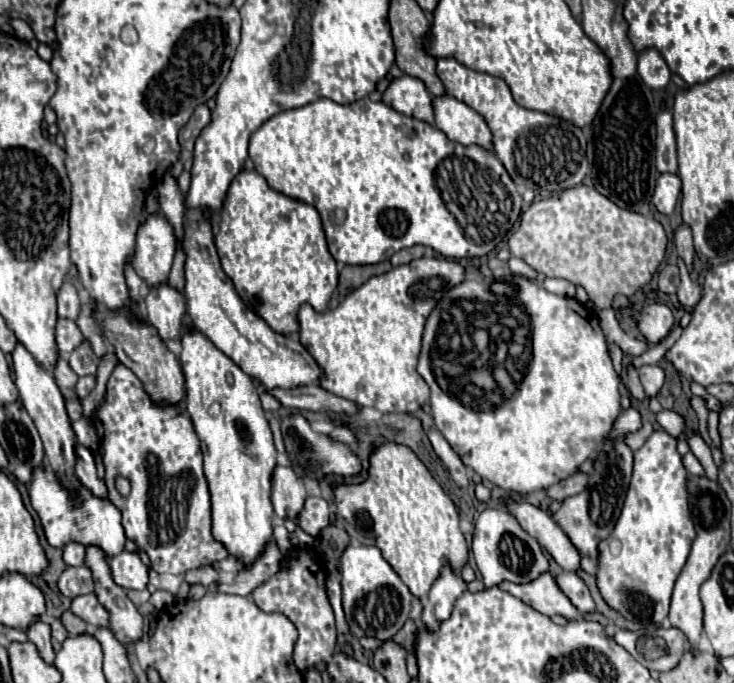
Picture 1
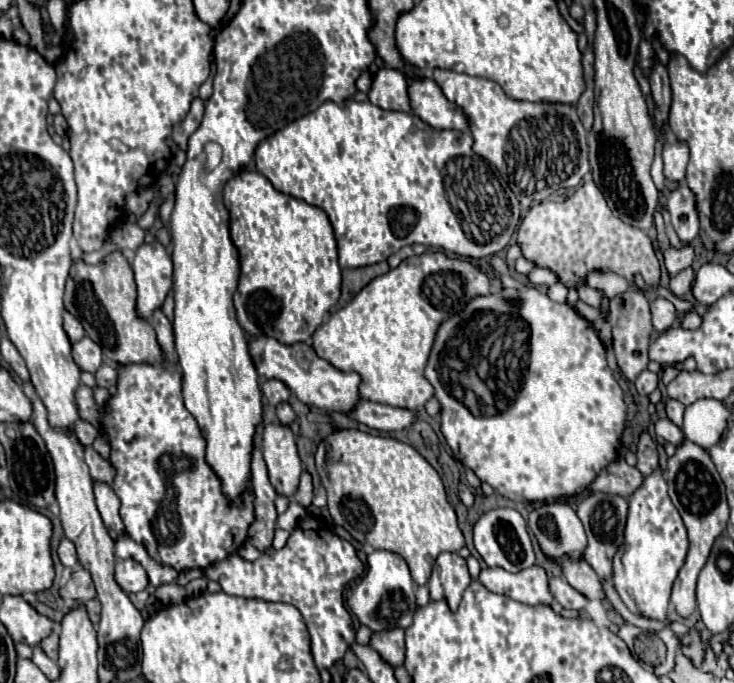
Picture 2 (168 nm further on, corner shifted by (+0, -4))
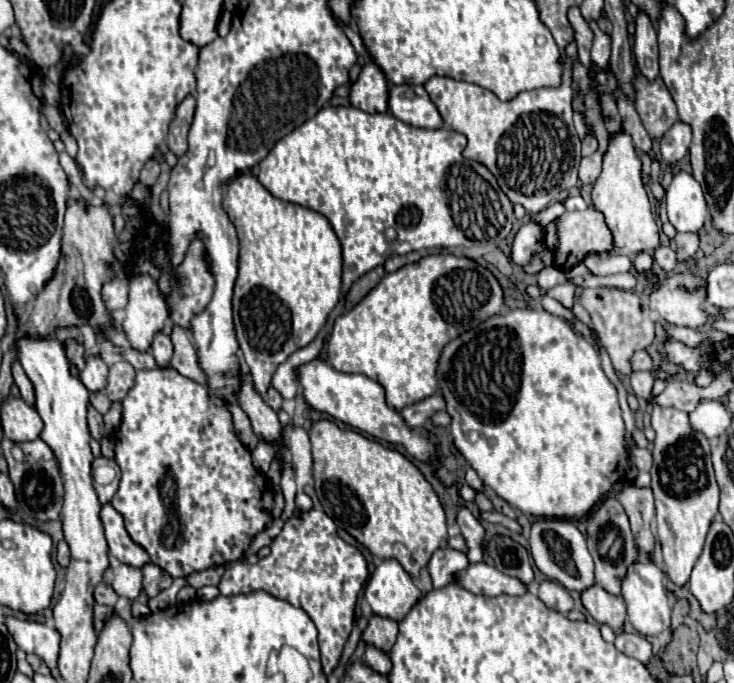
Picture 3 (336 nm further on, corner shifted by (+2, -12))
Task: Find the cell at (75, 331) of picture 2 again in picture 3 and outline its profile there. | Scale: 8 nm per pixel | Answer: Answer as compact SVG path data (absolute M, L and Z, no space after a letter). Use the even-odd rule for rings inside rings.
M66 340L66 356L70 360L70 364L74 364L78 368L78 372L82 372L84 368L84 346L76 344L74 340Z

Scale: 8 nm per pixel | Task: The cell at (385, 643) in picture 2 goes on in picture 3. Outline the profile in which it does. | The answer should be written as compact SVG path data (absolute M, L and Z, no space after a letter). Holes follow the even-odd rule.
M372 614L366 630L362 632L362 640L388 654L392 650L392 644L396 642L396 632L398 632L398 622L396 620Z

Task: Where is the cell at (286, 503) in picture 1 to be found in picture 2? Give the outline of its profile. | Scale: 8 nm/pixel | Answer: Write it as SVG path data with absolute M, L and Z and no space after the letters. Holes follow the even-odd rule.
M266 426L262 438L264 462L268 466L270 484L278 496L292 498L298 490L302 462L296 452L296 440L286 426Z

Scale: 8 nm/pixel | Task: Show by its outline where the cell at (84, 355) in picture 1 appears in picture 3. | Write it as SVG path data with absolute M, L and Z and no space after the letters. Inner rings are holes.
M92 392L92 394L90 394L90 404L92 404L100 414L106 414L112 402L110 402L102 392Z

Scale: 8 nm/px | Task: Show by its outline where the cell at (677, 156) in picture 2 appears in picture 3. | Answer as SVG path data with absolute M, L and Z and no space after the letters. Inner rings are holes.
M676 122L660 142L660 156L668 164L678 164L686 154L692 140L692 128L686 122Z

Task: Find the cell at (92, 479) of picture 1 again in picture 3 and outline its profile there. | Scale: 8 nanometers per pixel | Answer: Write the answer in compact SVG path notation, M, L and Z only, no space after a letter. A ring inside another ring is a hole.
M106 504L102 508L100 518L104 522L104 532L106 532L106 540L108 540L108 546L110 546L110 554L118 562L132 564L132 566L138 566L138 568L142 568L144 564L150 564L148 552L130 538L130 534L124 528L122 516L110 504Z

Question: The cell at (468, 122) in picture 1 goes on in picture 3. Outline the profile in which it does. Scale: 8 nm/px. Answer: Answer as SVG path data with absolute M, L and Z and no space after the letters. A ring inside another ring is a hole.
M402 84L402 86L390 86L388 88L388 110L398 120L420 126L420 128L440 128L442 120L428 98L424 86L416 84Z

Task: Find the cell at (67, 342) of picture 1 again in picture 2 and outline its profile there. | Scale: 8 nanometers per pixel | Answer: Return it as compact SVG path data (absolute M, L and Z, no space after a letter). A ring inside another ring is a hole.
M84 336L82 340L72 344L72 358L80 366L80 370L94 374L102 364L102 350L88 336Z

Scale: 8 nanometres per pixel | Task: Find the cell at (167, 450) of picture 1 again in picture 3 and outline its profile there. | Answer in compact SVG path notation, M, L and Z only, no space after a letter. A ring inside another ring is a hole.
M174 368L140 370L136 374L134 388L122 400L122 424L114 450L122 478L110 504L122 514L132 540L172 578L242 558L252 538L272 524L274 494L266 476L254 468L250 450L234 434L232 414L210 398L206 386L182 376Z

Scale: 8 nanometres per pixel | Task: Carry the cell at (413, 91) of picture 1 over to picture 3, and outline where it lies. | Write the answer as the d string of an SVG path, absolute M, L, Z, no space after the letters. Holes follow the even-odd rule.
M366 62L362 66L362 72L350 86L348 100L354 108L360 108L364 112L386 112L388 110L388 82L384 80L384 74L380 68L376 68L372 62Z

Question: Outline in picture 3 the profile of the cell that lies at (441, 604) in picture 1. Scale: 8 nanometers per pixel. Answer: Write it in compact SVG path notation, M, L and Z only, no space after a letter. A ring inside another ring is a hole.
M450 546L438 548L428 562L428 570L430 570L430 576L432 576L434 588L442 588L450 582L456 582L454 574L464 570L466 566L468 566L468 558L466 558L464 552L454 550Z

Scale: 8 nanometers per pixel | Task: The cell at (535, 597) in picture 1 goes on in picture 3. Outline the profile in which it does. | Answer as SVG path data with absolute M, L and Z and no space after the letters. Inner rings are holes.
M486 562L468 564L468 568L456 572L454 578L462 588L482 596L498 596L498 594L520 596L528 590L520 580L502 574L500 570L496 570L494 566Z

